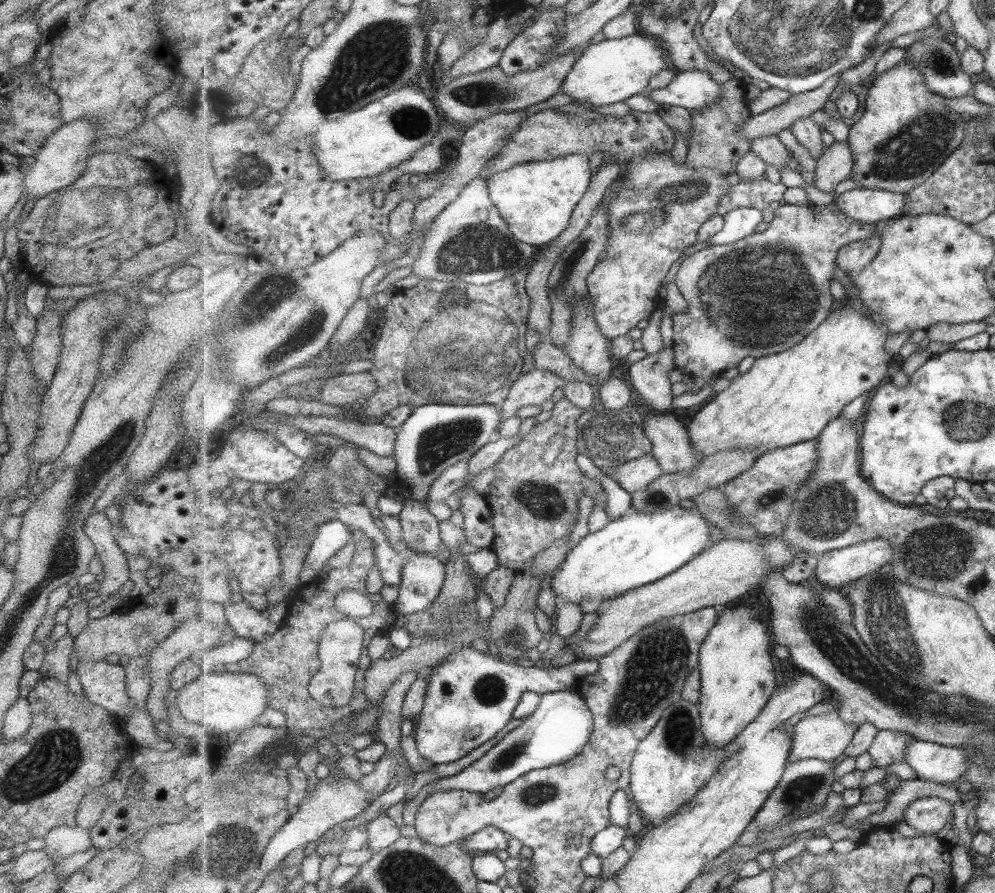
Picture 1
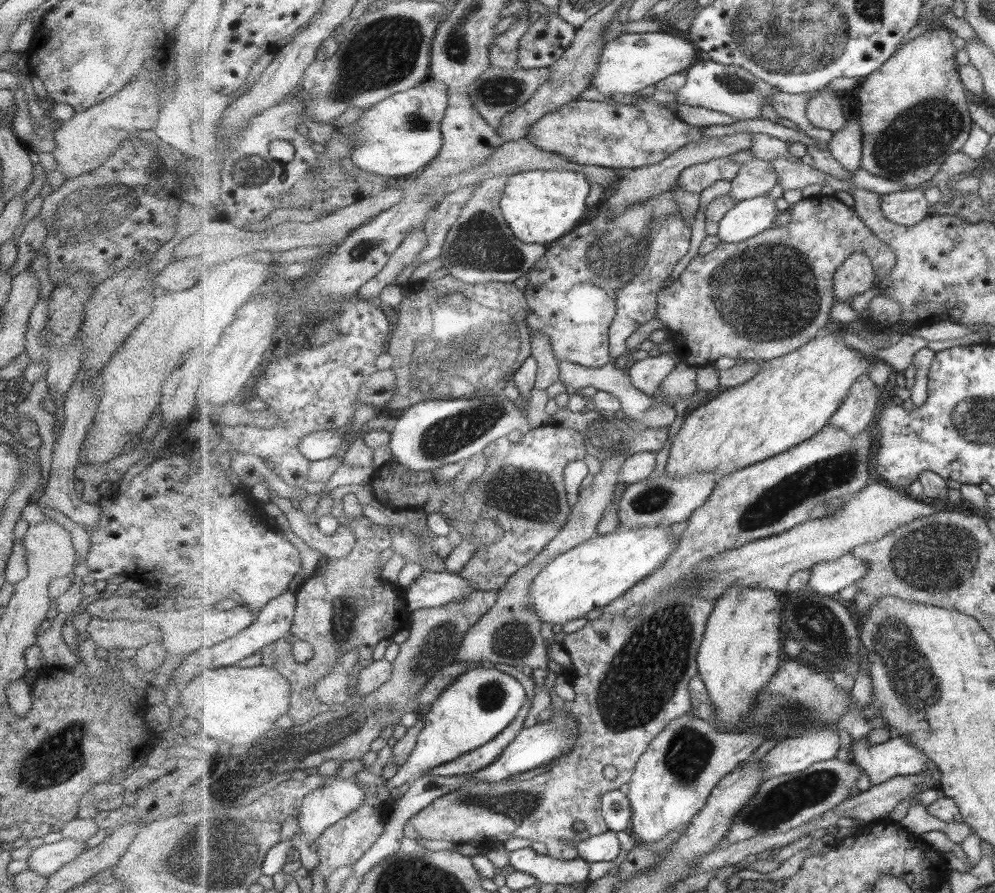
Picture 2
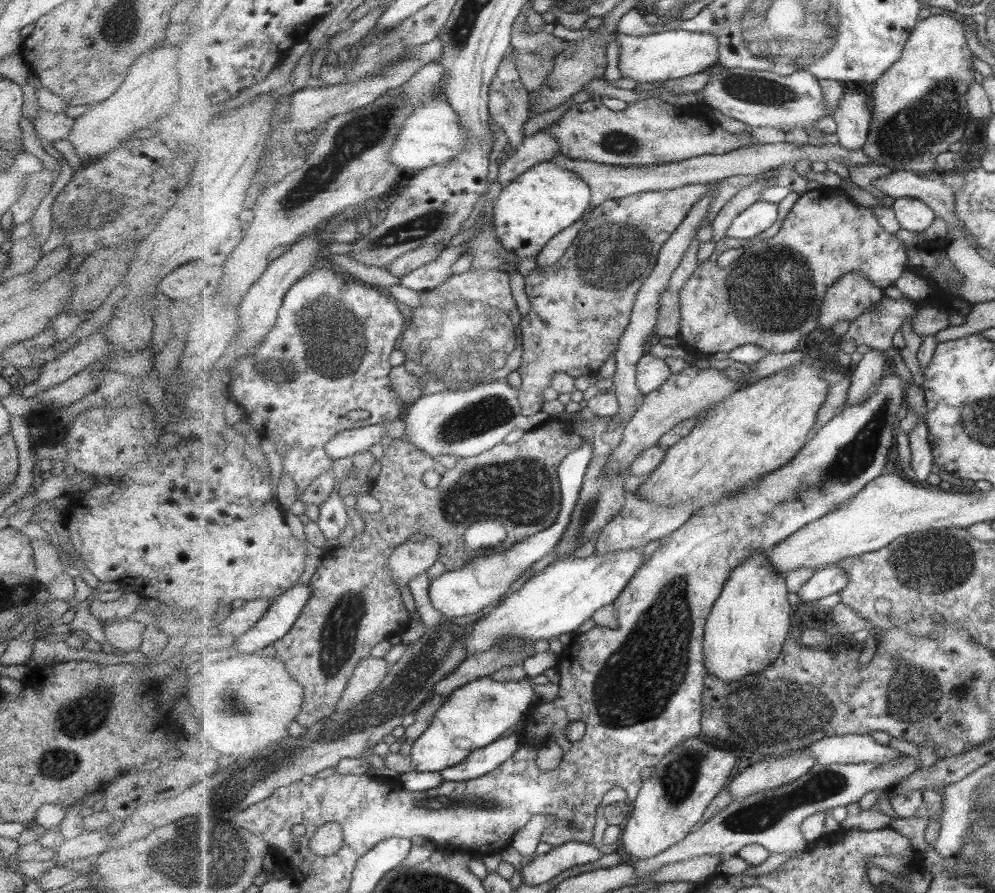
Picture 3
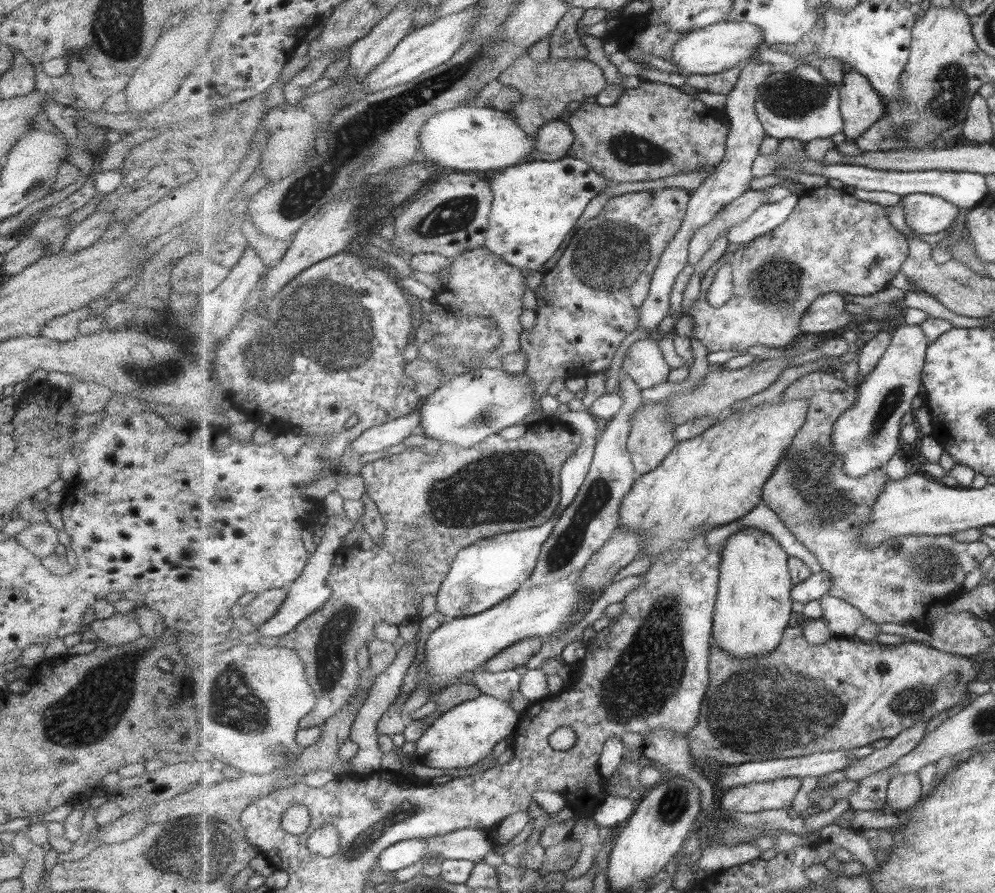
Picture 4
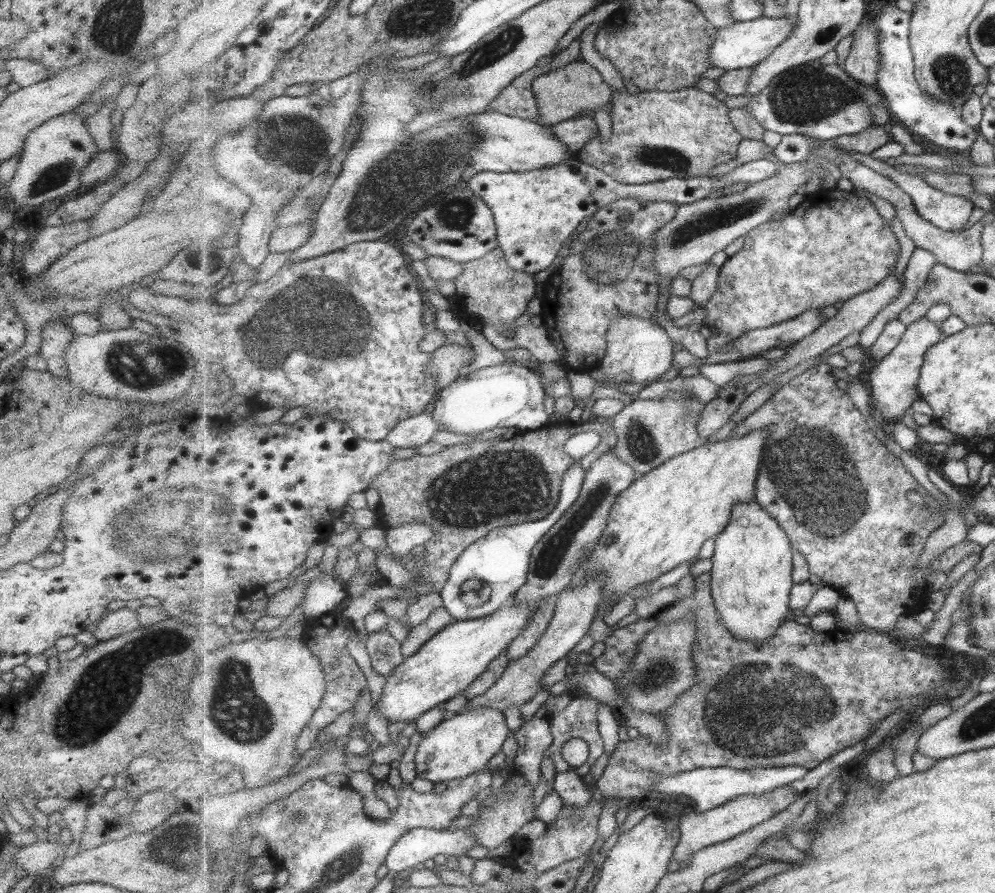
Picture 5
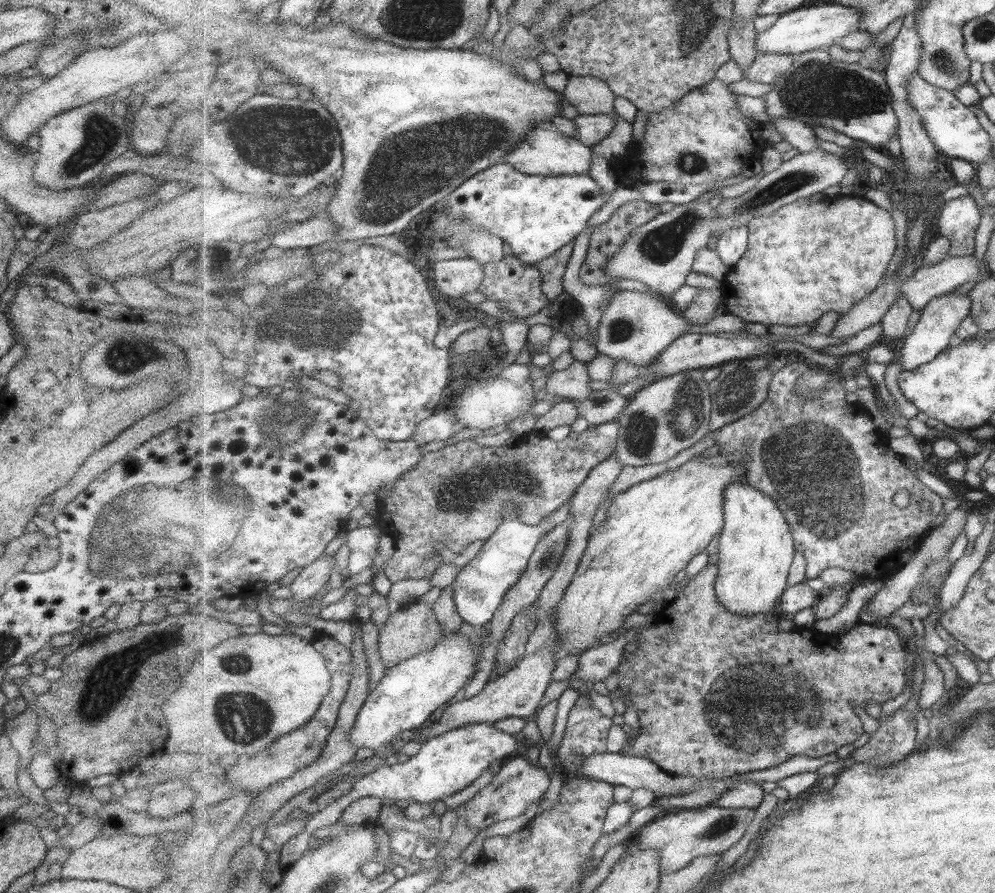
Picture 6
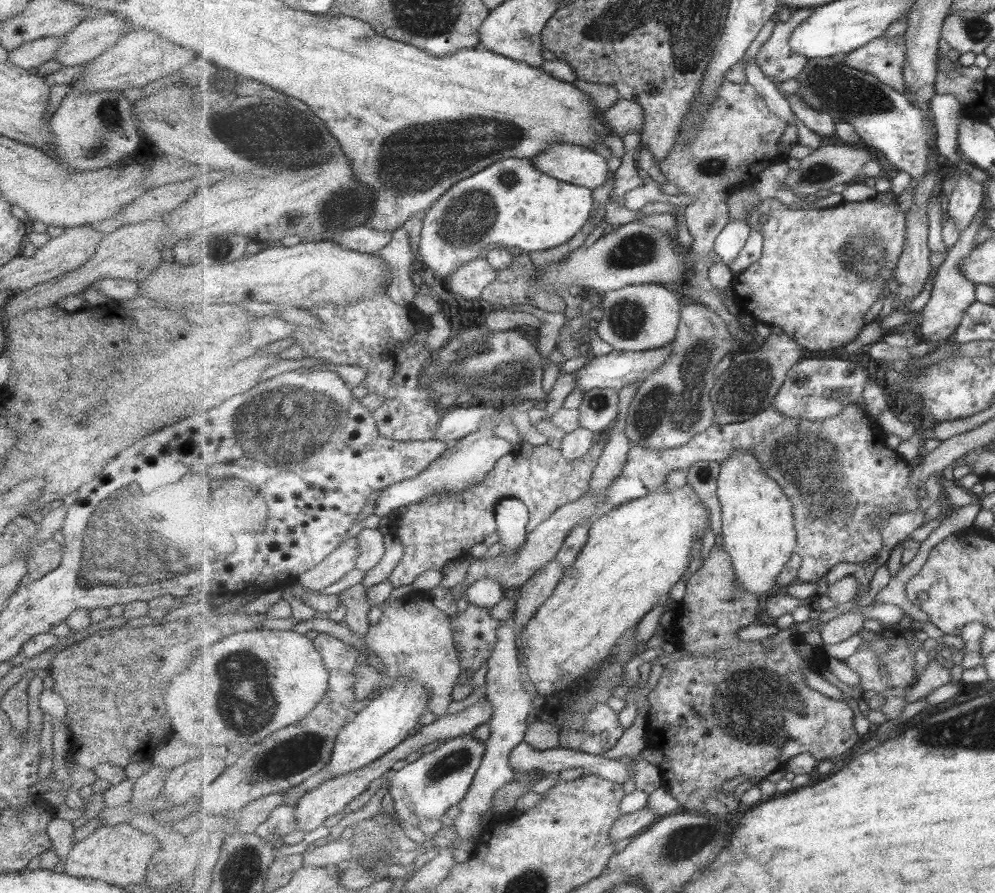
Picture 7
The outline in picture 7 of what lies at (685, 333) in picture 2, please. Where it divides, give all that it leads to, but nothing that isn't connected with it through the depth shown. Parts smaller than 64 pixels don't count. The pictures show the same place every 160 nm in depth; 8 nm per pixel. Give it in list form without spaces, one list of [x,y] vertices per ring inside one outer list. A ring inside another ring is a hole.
[[[776,198],[765,199],[756,207],[754,213],[748,220],[753,231],[761,232],[764,237],[764,251],[761,260],[752,264],[739,275],[735,275],[732,280],[732,286],[736,292],[736,304],[739,313],[744,316],[755,318],[768,326],[780,327],[784,334],[789,336],[793,341],[807,348],[808,350],[829,350],[829,348],[839,348],[851,344],[859,332],[865,328],[865,316],[871,310],[871,306],[883,296],[885,286],[890,286],[896,278],[896,270],[905,250],[905,235],[907,235],[908,214],[895,205],[885,204],[878,199],[867,199],[863,202],[847,202],[842,200],[837,205],[824,209],[808,209],[805,206],[802,209],[789,209],[786,204]]]

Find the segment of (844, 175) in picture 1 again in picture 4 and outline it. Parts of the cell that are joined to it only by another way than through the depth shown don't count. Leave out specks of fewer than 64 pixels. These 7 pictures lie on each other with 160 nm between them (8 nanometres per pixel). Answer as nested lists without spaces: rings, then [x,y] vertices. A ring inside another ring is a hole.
[[[849,69],[841,88],[841,112],[845,120],[843,135],[847,142],[855,143],[885,117],[886,102],[863,73]]]

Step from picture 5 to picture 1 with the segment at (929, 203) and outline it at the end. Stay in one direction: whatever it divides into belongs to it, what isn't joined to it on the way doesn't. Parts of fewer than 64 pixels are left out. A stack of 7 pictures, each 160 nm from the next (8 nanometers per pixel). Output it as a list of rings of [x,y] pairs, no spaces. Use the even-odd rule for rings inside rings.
[[[857,187],[836,195],[835,204],[850,217],[867,224],[904,214],[910,193],[889,192],[883,189]]]

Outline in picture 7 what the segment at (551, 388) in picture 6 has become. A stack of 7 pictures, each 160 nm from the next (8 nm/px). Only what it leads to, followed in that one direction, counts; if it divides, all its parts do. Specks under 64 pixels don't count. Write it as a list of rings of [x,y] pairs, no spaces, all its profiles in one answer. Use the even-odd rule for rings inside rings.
[[[471,328],[461,332],[455,340],[451,340],[447,346],[442,346],[431,358],[429,364],[420,372],[419,381],[425,389],[431,389],[437,396],[445,394],[471,395],[472,402],[480,405],[493,403],[504,404],[505,402],[522,402],[524,400],[541,400],[544,397],[543,378],[545,368],[539,360],[543,355],[535,346],[532,335],[526,335],[522,328],[515,328],[505,332],[493,332],[486,328]]]

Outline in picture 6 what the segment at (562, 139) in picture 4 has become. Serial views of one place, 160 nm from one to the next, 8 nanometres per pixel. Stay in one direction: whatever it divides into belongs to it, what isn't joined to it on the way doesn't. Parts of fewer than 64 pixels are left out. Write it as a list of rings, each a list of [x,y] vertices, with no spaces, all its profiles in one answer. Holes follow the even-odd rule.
[[[615,114],[579,115],[572,121],[576,126],[575,138],[591,147],[599,145],[617,126]]]

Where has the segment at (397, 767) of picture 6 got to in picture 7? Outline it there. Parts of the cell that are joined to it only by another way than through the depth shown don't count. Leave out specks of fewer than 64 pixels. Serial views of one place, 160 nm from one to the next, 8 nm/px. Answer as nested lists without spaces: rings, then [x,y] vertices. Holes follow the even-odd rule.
[[[471,736],[447,740],[400,770],[386,774],[382,784],[389,789],[402,830],[405,824],[417,828],[424,820],[439,819],[466,798],[486,749],[485,741],[481,743]]]

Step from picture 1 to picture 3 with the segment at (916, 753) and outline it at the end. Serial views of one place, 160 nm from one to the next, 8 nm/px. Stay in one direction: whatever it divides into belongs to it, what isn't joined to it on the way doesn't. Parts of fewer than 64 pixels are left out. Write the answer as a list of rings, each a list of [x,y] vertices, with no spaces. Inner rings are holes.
[[[843,734],[831,736],[812,744],[808,752],[816,758],[816,764],[883,764],[902,761],[909,757],[887,745],[879,745],[871,735]]]

